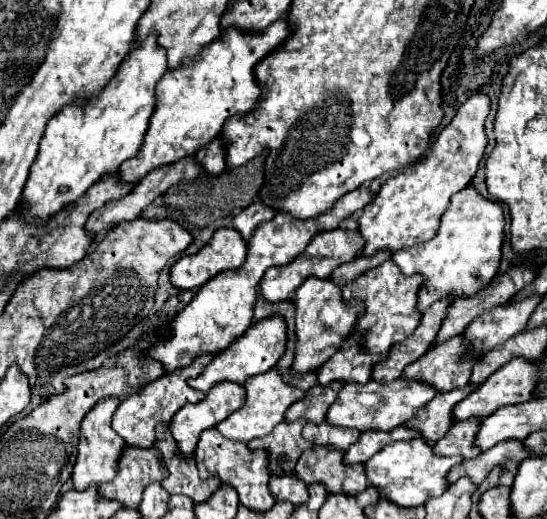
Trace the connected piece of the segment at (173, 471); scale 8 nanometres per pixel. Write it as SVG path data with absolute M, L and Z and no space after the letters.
M163 422L157 426L155 448L163 454L163 462L169 470L169 476L161 482L161 486L169 494L185 494L193 498L193 502L205 502L219 488L217 478L207 478L207 480L199 478L193 458L181 458L175 438L169 426Z

